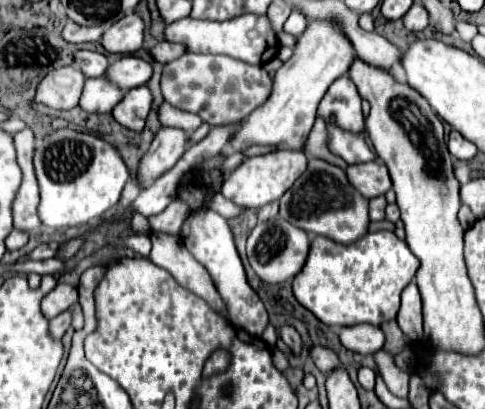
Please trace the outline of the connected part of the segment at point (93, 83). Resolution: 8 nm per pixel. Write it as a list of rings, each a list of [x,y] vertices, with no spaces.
[[[96,77],[86,79],[78,105],[88,113],[110,113],[122,97],[124,97],[122,89],[118,89],[110,81],[102,81],[102,77]]]

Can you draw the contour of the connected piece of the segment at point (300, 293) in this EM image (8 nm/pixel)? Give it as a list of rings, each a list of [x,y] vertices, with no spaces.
[[[392,231],[366,233],[362,239],[350,245],[334,243],[328,237],[316,237],[312,241],[306,265],[292,281],[292,289],[294,289],[298,303],[304,305],[308,311],[312,311],[324,325],[346,327],[346,325],[370,323],[370,325],[380,327],[382,323],[396,319],[398,309],[400,309],[400,293],[412,281],[418,265],[420,261],[408,249],[406,241],[398,239]]]

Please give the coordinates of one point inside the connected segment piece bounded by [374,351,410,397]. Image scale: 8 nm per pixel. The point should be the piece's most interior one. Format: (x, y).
(397, 380)

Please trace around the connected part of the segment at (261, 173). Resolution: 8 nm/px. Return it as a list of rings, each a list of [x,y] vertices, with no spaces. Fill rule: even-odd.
[[[276,149],[266,155],[248,157],[234,169],[234,173],[230,173],[224,179],[222,195],[240,207],[260,209],[266,203],[278,201],[286,193],[286,189],[290,189],[292,183],[306,171],[306,163],[308,159],[304,151],[290,151],[290,149]]]

